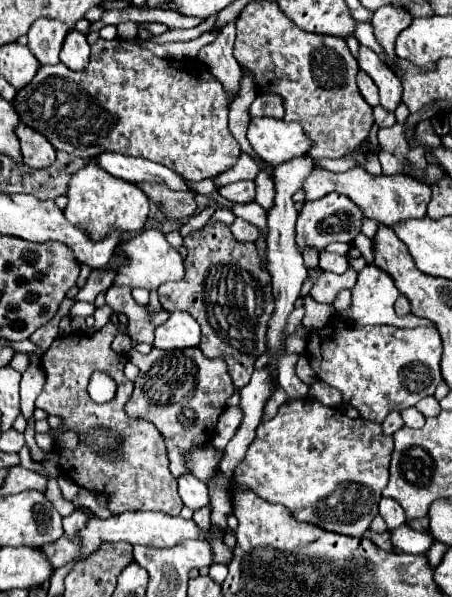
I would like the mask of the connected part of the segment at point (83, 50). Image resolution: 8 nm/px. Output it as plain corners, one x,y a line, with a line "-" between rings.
71,31
63,43
63,51
59,55
61,63
71,71
83,71
89,63
89,43
87,37
79,31

